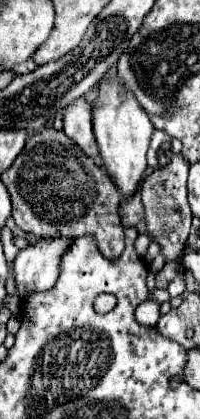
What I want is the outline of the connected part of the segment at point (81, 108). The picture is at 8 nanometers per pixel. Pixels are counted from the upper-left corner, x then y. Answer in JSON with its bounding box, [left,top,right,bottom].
[63,97,104,167]

